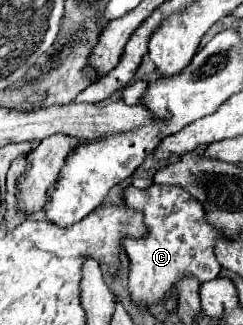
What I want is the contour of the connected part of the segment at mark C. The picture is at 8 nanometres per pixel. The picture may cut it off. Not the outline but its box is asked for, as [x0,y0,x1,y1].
[124,184,226,308]

